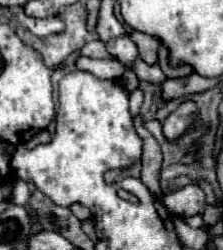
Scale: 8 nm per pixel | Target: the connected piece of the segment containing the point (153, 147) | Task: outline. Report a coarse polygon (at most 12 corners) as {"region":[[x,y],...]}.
{"region":[[142,115],[134,119],[144,141],[142,183],[152,195],[162,197],[162,151],[144,127]]}

